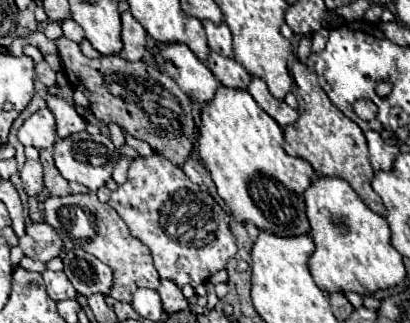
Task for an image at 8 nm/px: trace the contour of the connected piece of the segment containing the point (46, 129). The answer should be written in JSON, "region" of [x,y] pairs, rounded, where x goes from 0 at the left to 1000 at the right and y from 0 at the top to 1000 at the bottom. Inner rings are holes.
{"region":[[[117,337],[88,344],[78,362],[59,375],[59,387],[44,399],[44,430],[59,455],[83,461],[117,461],[137,437],[137,393],[132,393],[132,356]]]}

